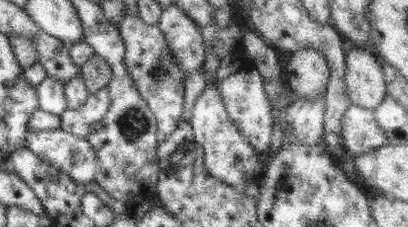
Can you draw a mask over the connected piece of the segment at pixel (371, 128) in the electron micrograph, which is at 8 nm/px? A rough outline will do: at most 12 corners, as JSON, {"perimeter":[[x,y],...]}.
{"perimeter":[[353,104],[341,138],[355,156],[389,145],[374,111]]}

